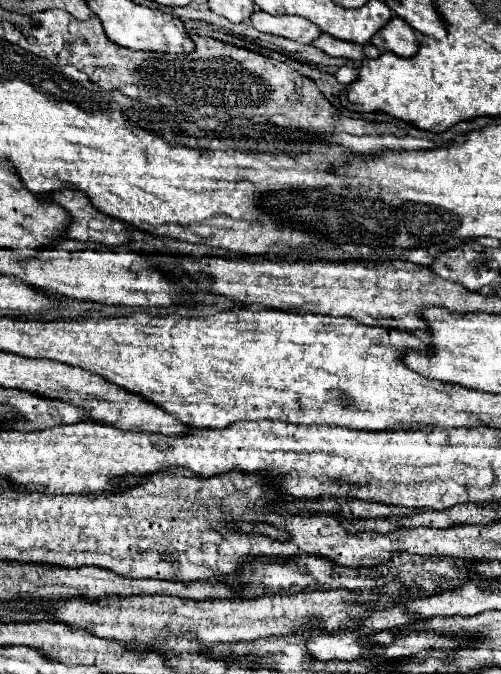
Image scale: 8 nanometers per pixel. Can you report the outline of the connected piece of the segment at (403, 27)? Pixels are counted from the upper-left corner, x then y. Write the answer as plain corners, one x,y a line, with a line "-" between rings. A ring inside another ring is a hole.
393,16
379,32
375,32
371,42
379,48
379,52
395,52
403,58
415,56
419,50
415,30
399,16

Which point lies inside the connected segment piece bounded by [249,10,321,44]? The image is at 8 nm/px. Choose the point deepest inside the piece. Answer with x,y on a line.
292,27

